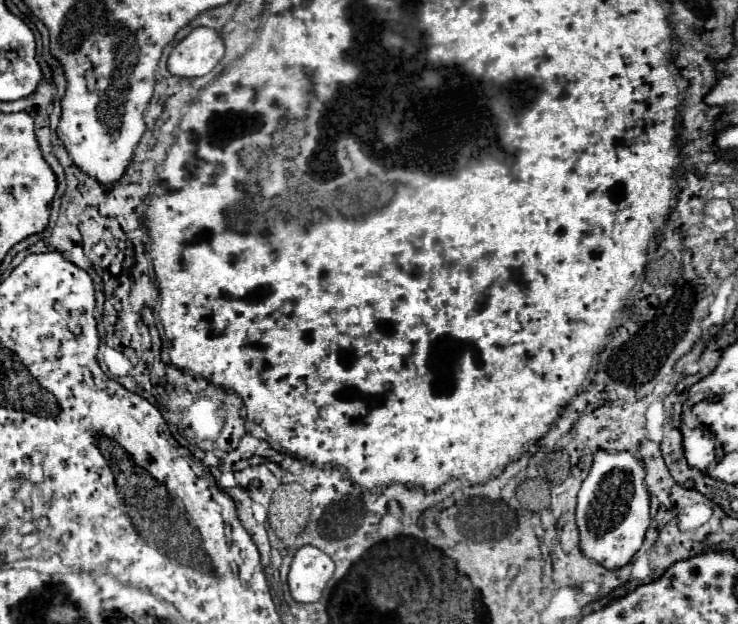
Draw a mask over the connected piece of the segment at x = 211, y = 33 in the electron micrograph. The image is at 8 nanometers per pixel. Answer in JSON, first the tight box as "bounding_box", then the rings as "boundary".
{"bounding_box":[168,28,222,78],"boundary":[[[196,28],[172,48],[168,56],[168,72],[178,78],[200,78],[206,76],[222,56],[222,36],[210,28]]]}

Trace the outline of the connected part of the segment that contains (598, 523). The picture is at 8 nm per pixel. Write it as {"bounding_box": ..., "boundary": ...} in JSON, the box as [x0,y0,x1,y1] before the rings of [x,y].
{"bounding_box":[576,452,650,570],"boundary":[[[596,452],[592,470],[578,492],[576,524],[580,532],[580,550],[586,558],[598,562],[606,570],[626,566],[640,550],[644,534],[650,526],[648,492],[644,486],[644,466],[630,452]]]}

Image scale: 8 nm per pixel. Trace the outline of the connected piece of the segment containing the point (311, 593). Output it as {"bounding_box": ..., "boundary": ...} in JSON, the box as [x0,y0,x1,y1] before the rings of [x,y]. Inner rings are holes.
{"bounding_box":[288,546,334,604],"boundary":[[[302,546],[292,564],[288,574],[290,594],[300,604],[318,602],[322,596],[324,586],[334,574],[334,562],[316,546]]]}

